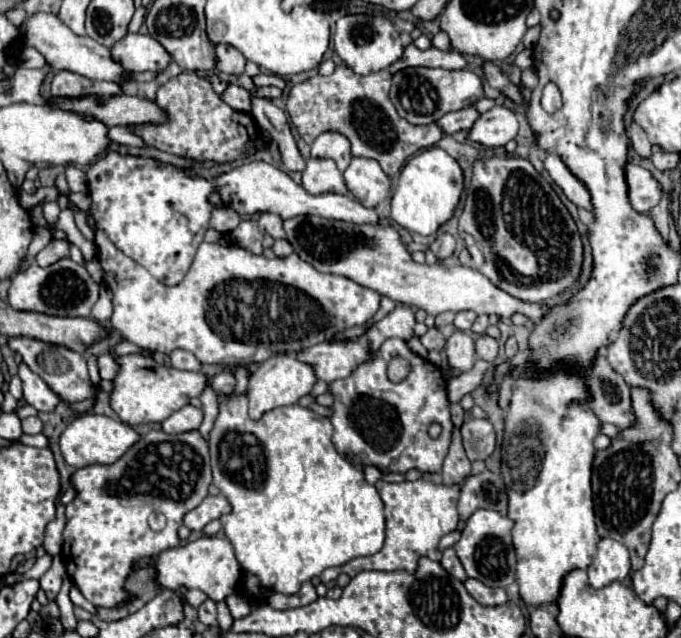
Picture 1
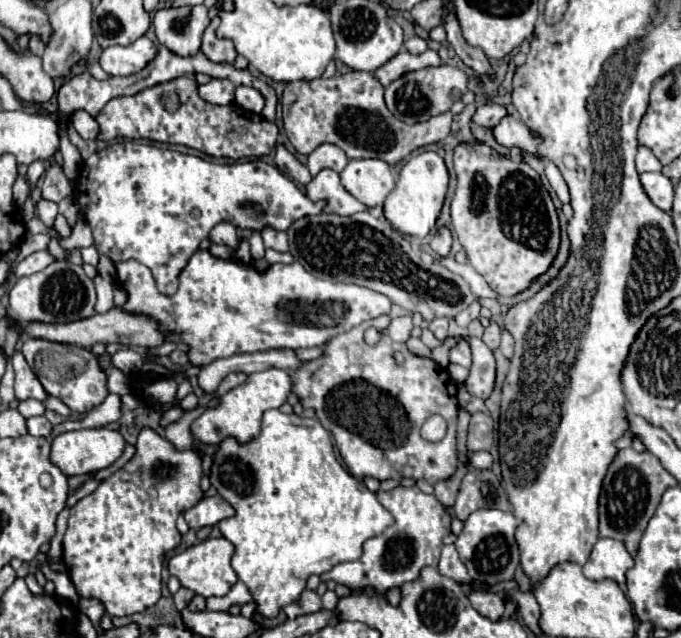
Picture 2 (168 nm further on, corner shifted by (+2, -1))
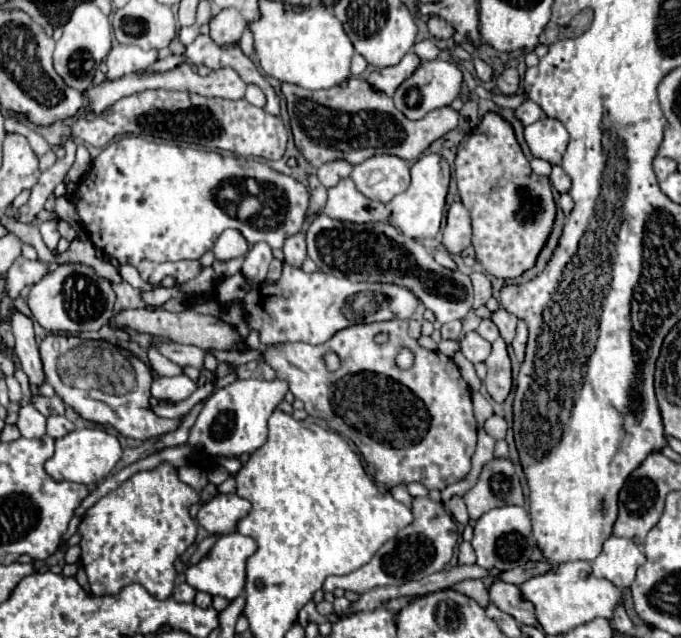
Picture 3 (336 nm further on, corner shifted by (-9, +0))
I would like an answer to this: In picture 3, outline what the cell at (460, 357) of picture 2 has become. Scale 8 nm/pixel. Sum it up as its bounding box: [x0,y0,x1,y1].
[461,331,491,363]

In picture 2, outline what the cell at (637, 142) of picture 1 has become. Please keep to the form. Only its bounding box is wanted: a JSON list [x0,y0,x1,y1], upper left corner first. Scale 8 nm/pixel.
[636,146,662,172]

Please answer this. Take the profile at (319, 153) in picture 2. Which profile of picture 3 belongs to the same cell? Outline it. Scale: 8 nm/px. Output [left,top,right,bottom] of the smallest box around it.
[317,161,351,189]

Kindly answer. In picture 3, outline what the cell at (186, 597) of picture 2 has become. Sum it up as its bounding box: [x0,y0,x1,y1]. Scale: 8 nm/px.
[173,583,195,603]

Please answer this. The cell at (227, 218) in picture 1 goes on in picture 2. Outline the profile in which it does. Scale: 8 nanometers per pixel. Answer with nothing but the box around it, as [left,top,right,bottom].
[210,222,238,248]

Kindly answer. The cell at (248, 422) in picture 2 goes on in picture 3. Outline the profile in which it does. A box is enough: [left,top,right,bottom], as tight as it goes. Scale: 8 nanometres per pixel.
[187,379,289,467]

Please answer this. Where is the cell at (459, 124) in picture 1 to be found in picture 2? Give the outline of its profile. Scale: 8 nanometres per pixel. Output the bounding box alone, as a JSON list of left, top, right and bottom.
[472,104,506,128]

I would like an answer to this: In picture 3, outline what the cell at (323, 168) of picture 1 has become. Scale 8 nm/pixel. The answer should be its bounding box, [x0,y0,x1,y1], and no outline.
[325,177,387,223]

